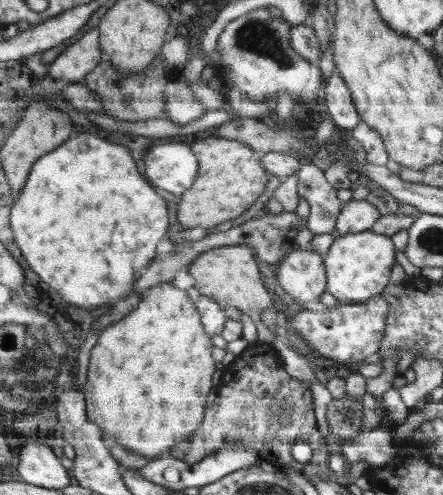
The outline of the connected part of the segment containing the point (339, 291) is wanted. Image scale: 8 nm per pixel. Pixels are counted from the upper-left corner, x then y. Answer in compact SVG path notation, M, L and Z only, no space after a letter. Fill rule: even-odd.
M370 230L340 236L325 255L326 291L340 304L357 304L379 297L389 285L389 273L395 263L395 247L391 239Z

